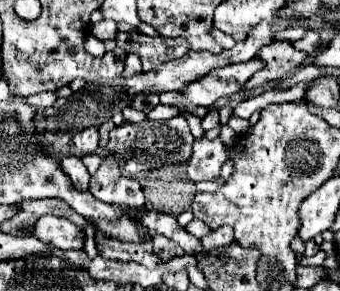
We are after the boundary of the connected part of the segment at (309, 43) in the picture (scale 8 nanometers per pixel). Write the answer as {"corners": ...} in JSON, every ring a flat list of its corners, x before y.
{"corners":[[311,29,303,35,303,39,293,41,293,47,295,47,295,49,301,49,301,51,305,51,305,53,313,53,313,51,319,49,321,45,323,45,321,37,319,37,315,31,311,31]]}

